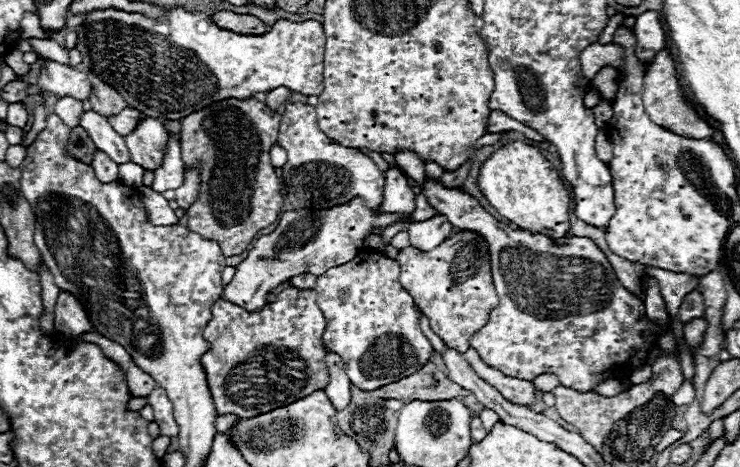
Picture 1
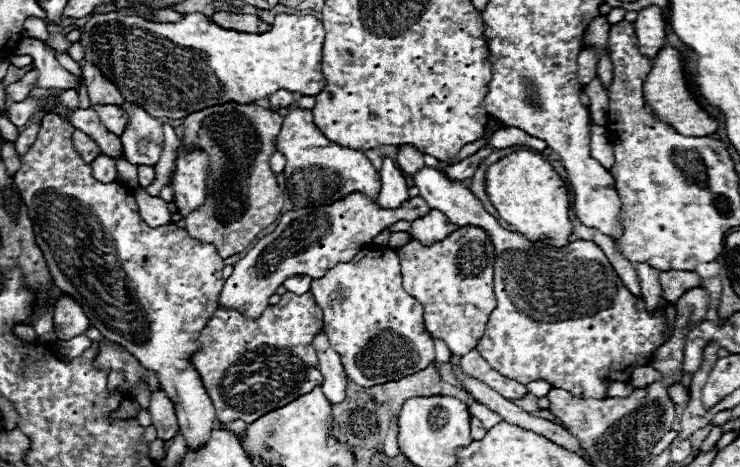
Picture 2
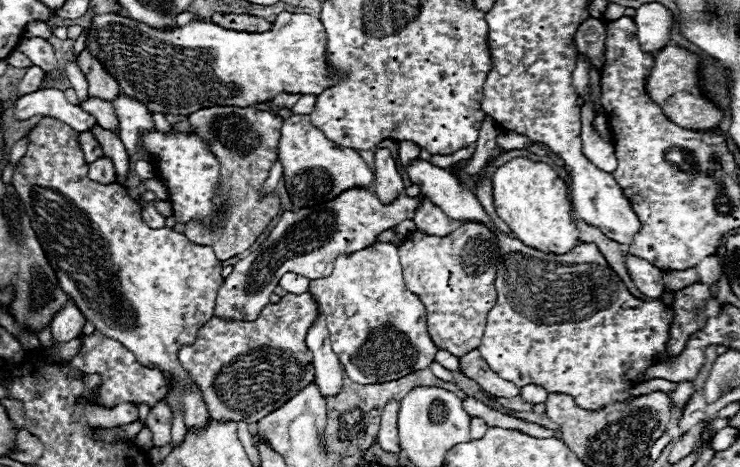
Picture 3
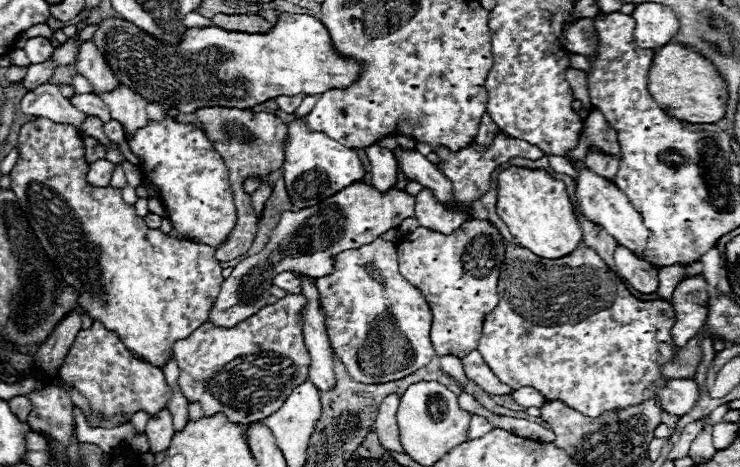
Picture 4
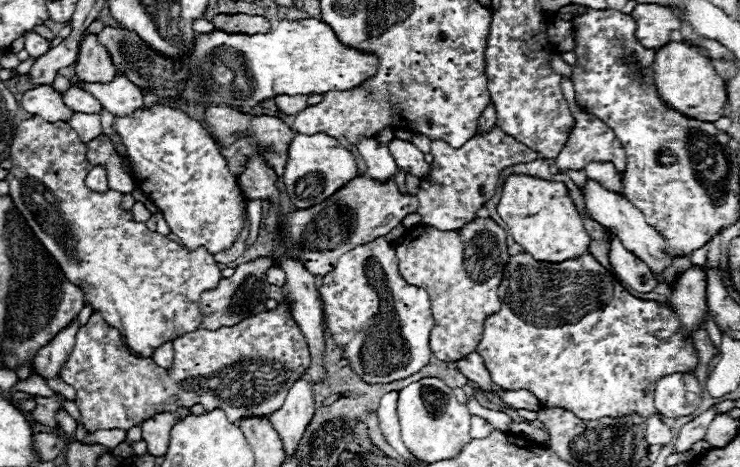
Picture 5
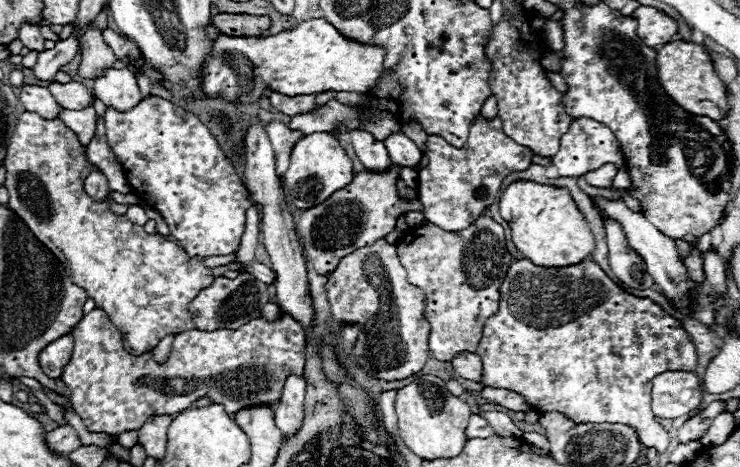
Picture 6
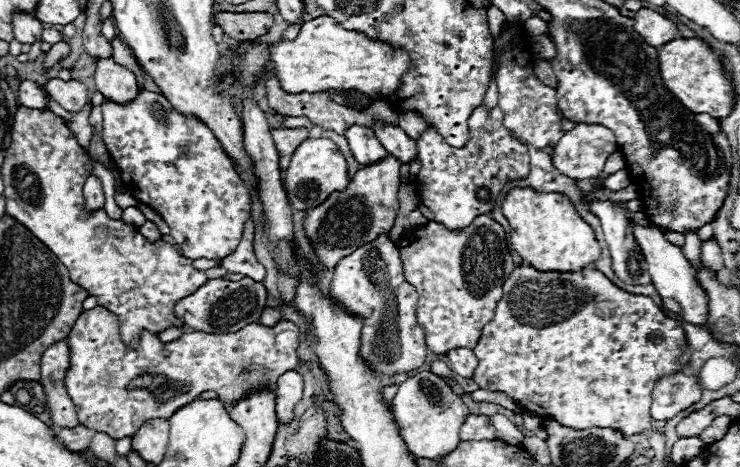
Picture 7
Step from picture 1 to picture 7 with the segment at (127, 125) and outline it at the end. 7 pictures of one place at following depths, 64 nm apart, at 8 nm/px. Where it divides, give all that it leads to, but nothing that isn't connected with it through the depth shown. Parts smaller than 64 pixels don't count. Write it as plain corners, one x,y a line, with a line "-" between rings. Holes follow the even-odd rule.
52,78
44,84
44,90
68,112
80,112
88,102
88,90
82,82
78,80
60,80
60,78

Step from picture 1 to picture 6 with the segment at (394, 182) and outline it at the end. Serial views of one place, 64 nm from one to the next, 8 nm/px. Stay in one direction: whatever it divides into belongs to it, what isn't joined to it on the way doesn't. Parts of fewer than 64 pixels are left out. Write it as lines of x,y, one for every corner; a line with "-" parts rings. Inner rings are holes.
352,130
350,144
366,170
378,172
378,170
386,170
392,164
386,146
366,130

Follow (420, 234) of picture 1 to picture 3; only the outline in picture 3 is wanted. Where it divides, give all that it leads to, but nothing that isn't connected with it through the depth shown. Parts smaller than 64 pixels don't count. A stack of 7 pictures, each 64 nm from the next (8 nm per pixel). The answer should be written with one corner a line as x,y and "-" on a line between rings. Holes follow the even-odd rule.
420,196
420,206
418,206
418,212
414,216
414,224
416,224
416,230
422,230
430,236
448,236
462,222
452,220
436,204
432,204
426,196

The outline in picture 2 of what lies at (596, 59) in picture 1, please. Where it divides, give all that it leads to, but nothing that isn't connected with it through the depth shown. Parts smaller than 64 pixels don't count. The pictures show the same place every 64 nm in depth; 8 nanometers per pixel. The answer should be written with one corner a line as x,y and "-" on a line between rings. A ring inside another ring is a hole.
586,48
578,54
578,72
576,78
582,86
586,86
596,76
596,58
598,54
592,48

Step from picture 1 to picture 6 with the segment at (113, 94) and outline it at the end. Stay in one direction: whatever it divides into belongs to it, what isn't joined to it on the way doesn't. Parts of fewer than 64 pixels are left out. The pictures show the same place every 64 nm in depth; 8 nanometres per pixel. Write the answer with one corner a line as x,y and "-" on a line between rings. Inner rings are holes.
90,22
80,38
80,48
82,48
82,62
78,68
78,74
82,78
96,78
102,74
104,68
112,66
116,62
116,56
112,48
104,42
100,28
96,22

